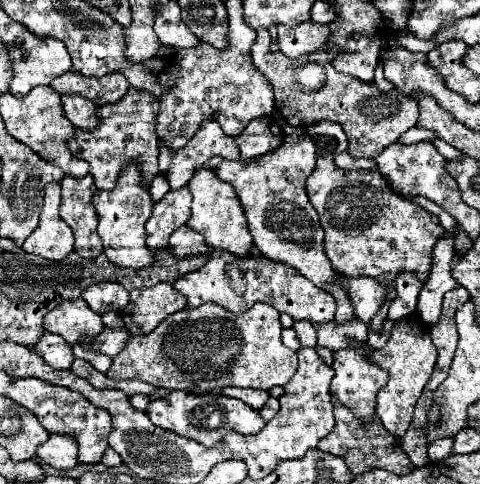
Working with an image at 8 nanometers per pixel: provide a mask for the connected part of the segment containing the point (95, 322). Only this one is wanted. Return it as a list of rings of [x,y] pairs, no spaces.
[[[81,297],[59,303],[53,311],[45,315],[43,327],[49,333],[61,335],[71,345],[79,343],[81,337],[95,337],[103,331],[101,315],[91,311]]]

